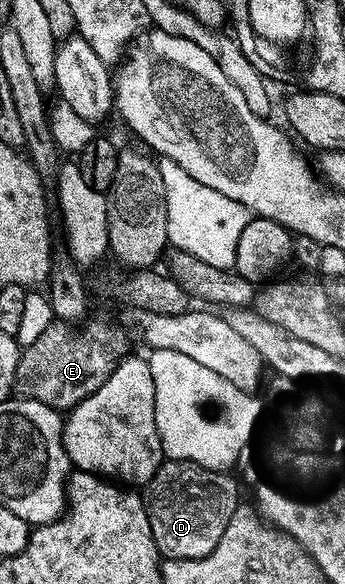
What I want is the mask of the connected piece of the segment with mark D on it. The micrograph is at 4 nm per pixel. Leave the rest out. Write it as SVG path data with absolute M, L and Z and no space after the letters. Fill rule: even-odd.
M165 459L160 469L154 474L154 478L148 480L142 495L152 537L156 543L156 551L161 557L170 560L193 560L210 554L210 550L218 546L218 538L222 538L226 530L226 522L230 522L230 518L238 507L236 484L228 477L228 474L203 468L188 460Z

